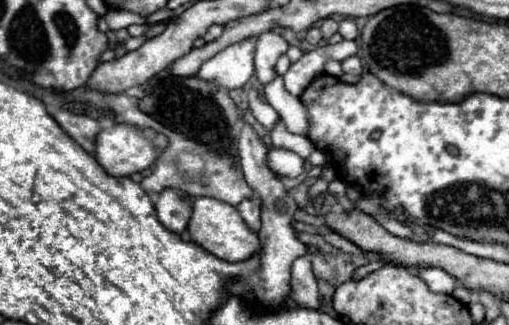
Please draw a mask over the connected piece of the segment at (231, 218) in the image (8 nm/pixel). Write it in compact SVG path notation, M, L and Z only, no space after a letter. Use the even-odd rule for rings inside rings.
M191 197L191 201L193 201L193 215L189 221L189 233L197 245L201 245L209 253L225 261L245 261L261 253L259 235L247 227L247 223L241 219L239 211L233 205L211 197Z

